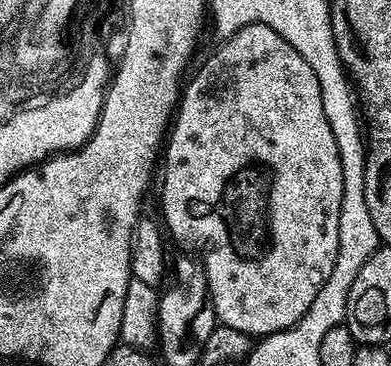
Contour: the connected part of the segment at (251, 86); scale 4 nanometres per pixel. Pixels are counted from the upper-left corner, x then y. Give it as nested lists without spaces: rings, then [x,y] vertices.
[[[245,25],[221,44],[195,71],[194,78],[185,82],[174,120],[168,130],[168,140],[164,145],[166,174],[162,177],[162,217],[171,235],[180,244],[195,249],[190,251],[196,254],[206,273],[215,318],[223,325],[236,327],[236,331],[244,331],[249,337],[261,339],[267,333],[279,333],[296,324],[308,311],[308,307],[312,307],[312,299],[320,295],[320,287],[324,287],[328,275],[332,275],[340,247],[340,199],[344,195],[344,171],[340,167],[336,135],[332,135],[332,127],[328,127],[328,119],[324,119],[320,79],[316,79],[312,67],[304,63],[304,58],[294,50],[292,43],[280,39],[272,27]]]

